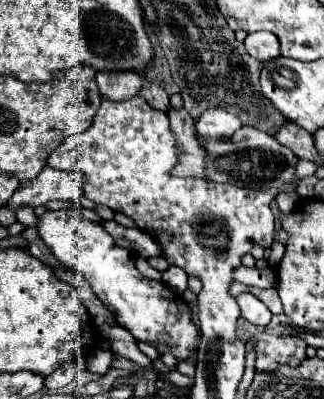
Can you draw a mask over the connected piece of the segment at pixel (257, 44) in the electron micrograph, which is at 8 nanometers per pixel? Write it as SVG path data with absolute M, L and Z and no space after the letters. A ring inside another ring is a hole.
M254 31L248 33L248 37L244 39L244 45L248 49L248 53L258 59L258 61L270 61L276 59L280 55L280 45L278 45L278 37L274 33L268 31Z

